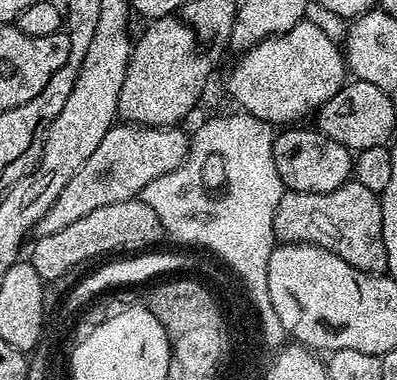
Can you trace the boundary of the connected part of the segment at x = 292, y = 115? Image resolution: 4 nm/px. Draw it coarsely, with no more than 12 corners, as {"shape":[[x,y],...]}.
{"shape":[[308,19],[245,49],[226,80],[243,113],[290,126],[348,80]]}

